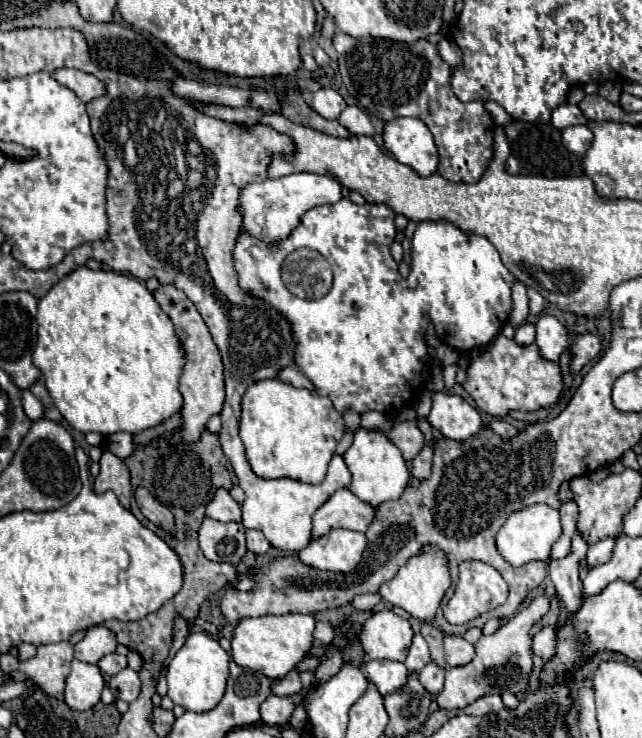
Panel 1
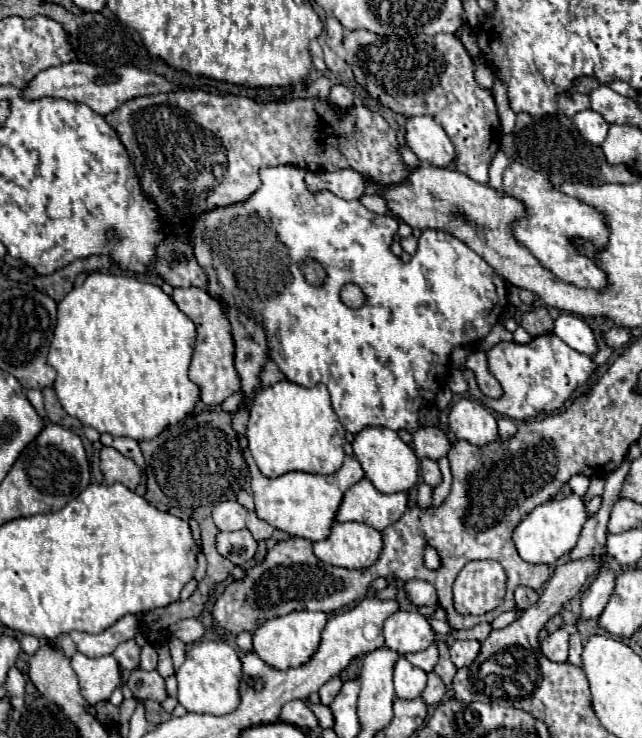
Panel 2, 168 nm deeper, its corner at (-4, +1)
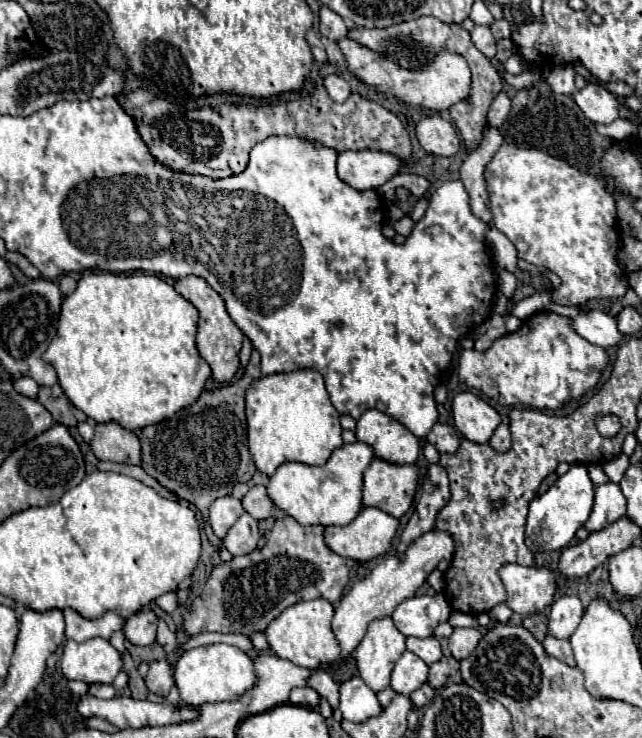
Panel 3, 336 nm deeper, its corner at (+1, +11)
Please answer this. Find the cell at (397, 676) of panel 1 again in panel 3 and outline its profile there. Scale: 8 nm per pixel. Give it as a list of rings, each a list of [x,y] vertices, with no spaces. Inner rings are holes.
[[[405,651],[393,667],[391,687],[401,695],[409,695],[427,681],[427,671],[429,667],[423,659],[419,659],[411,651]]]

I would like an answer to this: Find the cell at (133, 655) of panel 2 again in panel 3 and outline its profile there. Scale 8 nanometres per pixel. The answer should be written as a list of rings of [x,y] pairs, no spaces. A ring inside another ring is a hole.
[[[151,611],[135,613],[127,619],[123,627],[125,641],[133,645],[153,645],[155,643],[155,629],[157,629],[157,615]]]

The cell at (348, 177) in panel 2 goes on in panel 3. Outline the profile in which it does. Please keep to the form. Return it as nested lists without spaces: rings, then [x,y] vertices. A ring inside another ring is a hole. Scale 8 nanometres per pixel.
[[[343,151],[337,157],[339,179],[357,191],[377,189],[395,175],[401,161],[391,153]]]

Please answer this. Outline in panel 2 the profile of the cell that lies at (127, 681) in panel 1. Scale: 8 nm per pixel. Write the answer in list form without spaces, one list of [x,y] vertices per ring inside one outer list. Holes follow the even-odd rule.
[[[134,669],[130,673],[130,679],[126,681],[126,685],[132,689],[136,699],[152,699],[152,701],[162,703],[168,697],[164,677],[158,671]]]

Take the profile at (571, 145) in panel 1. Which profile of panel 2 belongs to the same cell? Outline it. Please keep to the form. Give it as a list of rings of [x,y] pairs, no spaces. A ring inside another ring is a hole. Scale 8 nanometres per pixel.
[[[584,109],[580,113],[574,115],[574,123],[578,127],[578,131],[584,135],[584,139],[588,139],[590,143],[600,145],[606,135],[608,135],[608,123],[604,121],[604,117],[592,109]]]

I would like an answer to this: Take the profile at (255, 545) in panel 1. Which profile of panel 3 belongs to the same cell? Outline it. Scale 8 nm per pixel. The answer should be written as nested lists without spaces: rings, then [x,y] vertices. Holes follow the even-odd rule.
[[[263,485],[249,489],[249,493],[243,497],[243,507],[257,521],[271,517],[271,511],[273,511],[273,503],[267,499]]]

